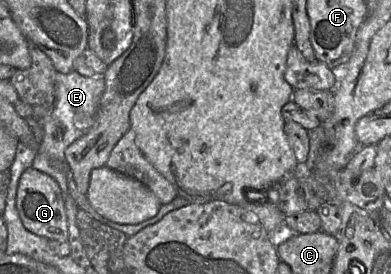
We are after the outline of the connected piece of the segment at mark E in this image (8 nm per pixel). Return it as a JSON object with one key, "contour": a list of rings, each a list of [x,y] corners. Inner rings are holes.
{"contour":[[[74,70],[68,74],[57,72],[55,107],[49,116],[40,118],[42,138],[32,167],[51,176],[58,183],[64,200],[68,196],[67,179],[65,173],[56,164],[66,161],[66,148],[82,137],[92,126],[104,90],[105,80],[103,76],[85,77]]]}

